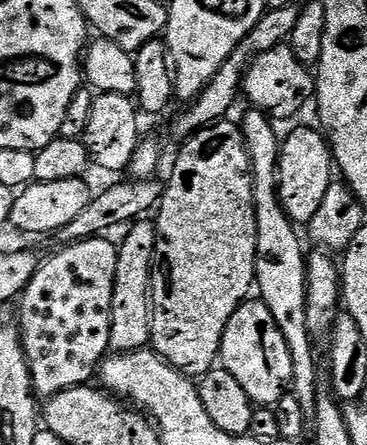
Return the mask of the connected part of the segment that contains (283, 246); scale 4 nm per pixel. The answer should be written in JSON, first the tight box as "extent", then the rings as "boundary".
{"extent":[242,107,318,419],"boundary":[[[252,107],[247,110],[249,113],[245,115],[244,121],[242,120],[242,128],[244,131],[244,142],[248,148],[248,158],[252,164],[252,190],[254,191],[254,211],[256,212],[256,222],[258,223],[258,243],[256,244],[256,284],[255,288],[258,290],[259,300],[266,303],[266,307],[270,307],[270,315],[274,315],[274,323],[278,323],[278,331],[282,331],[282,339],[286,339],[286,347],[290,347],[290,363],[292,364],[292,383],[290,386],[290,392],[293,393],[298,399],[298,403],[302,403],[302,411],[305,415],[311,419],[314,415],[314,407],[316,406],[316,398],[318,396],[318,388],[316,389],[316,349],[312,344],[314,344],[314,338],[310,327],[306,323],[306,299],[308,298],[308,259],[306,256],[306,248],[304,249],[305,242],[302,240],[300,242],[300,237],[296,232],[298,232],[297,226],[292,220],[286,215],[286,211],[282,207],[280,202],[280,143],[282,140],[281,134],[276,134],[276,129],[273,122],[270,120],[267,113],[260,112],[259,109]]]}

